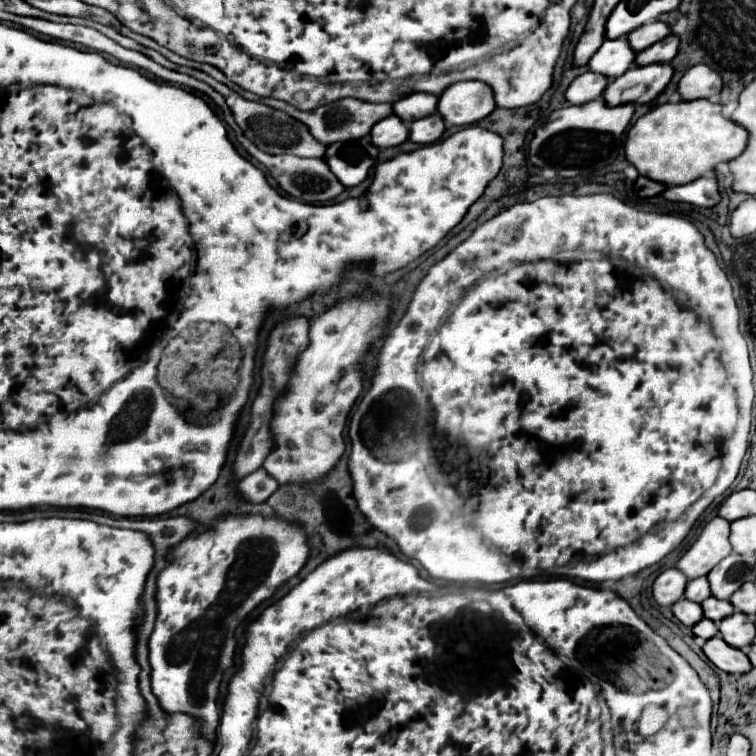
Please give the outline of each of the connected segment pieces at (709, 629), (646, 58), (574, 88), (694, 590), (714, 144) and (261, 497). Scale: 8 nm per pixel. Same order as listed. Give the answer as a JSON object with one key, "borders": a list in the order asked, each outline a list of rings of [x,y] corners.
{"borders":[[[[703,618],[701,622],[697,622],[697,626],[693,626],[693,632],[695,632],[695,636],[701,636],[701,638],[709,640],[709,638],[713,638],[713,636],[719,634],[719,628],[709,618]]],[[[671,34],[663,40],[659,40],[657,44],[649,46],[647,50],[637,54],[637,64],[645,66],[645,64],[653,64],[653,62],[671,62],[675,58],[679,50],[679,36]]],[[[585,72],[573,80],[573,84],[565,92],[565,98],[569,104],[585,104],[601,98],[607,84],[609,84],[607,76],[597,72]]],[[[697,578],[697,580],[687,582],[687,588],[685,588],[685,598],[687,600],[701,604],[709,596],[711,596],[711,588],[709,588],[707,578]]],[[[711,100],[661,104],[641,116],[627,132],[625,156],[647,176],[665,186],[677,186],[701,178],[721,162],[731,162],[745,150],[749,134],[743,126],[723,116],[723,106]]],[[[259,468],[239,482],[239,492],[251,502],[265,502],[277,490],[277,486],[277,480],[273,476],[269,478],[269,474]]]]}

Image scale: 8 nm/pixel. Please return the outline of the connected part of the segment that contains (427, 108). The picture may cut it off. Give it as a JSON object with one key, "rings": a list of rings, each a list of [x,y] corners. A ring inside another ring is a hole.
{"rings":[[[413,92],[405,98],[401,98],[399,102],[393,104],[395,114],[405,122],[411,124],[413,120],[431,116],[437,110],[437,102],[439,98],[433,94],[425,94],[425,92]]]}

